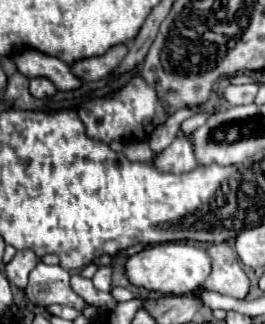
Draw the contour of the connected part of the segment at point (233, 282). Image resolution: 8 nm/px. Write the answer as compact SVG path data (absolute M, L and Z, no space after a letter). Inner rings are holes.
M223 241L207 247L211 255L211 275L203 281L207 291L243 299L249 291L249 279L241 269L241 263L235 253L235 241Z

